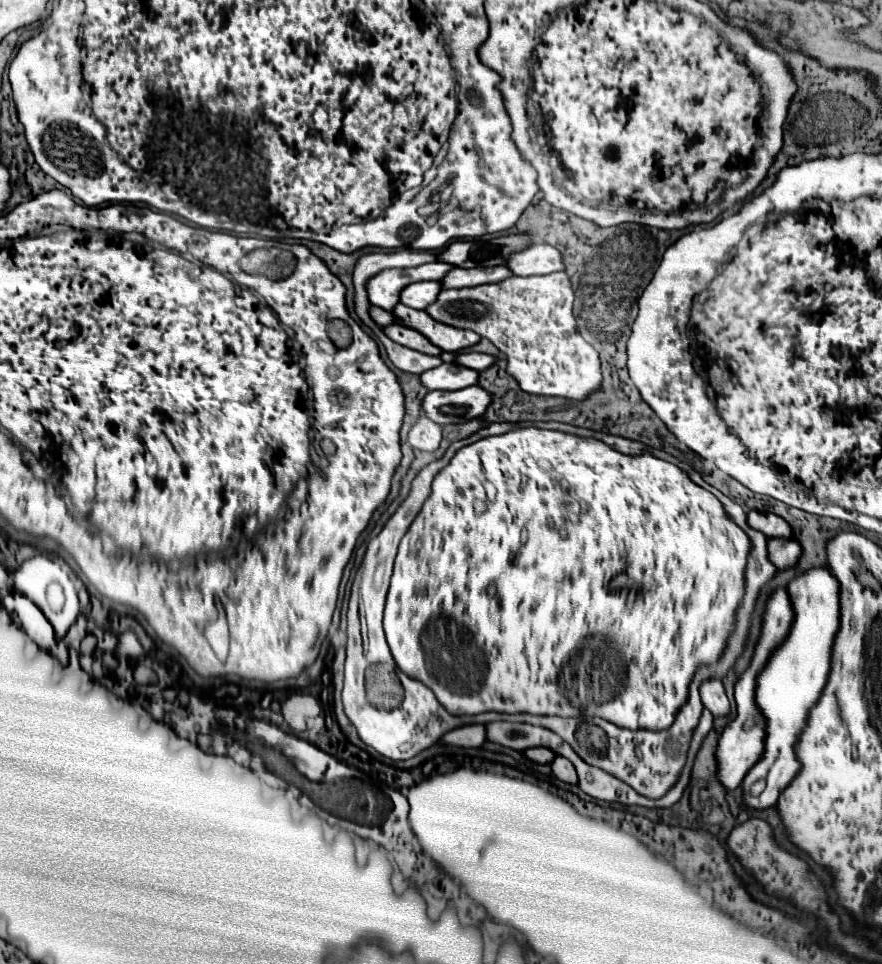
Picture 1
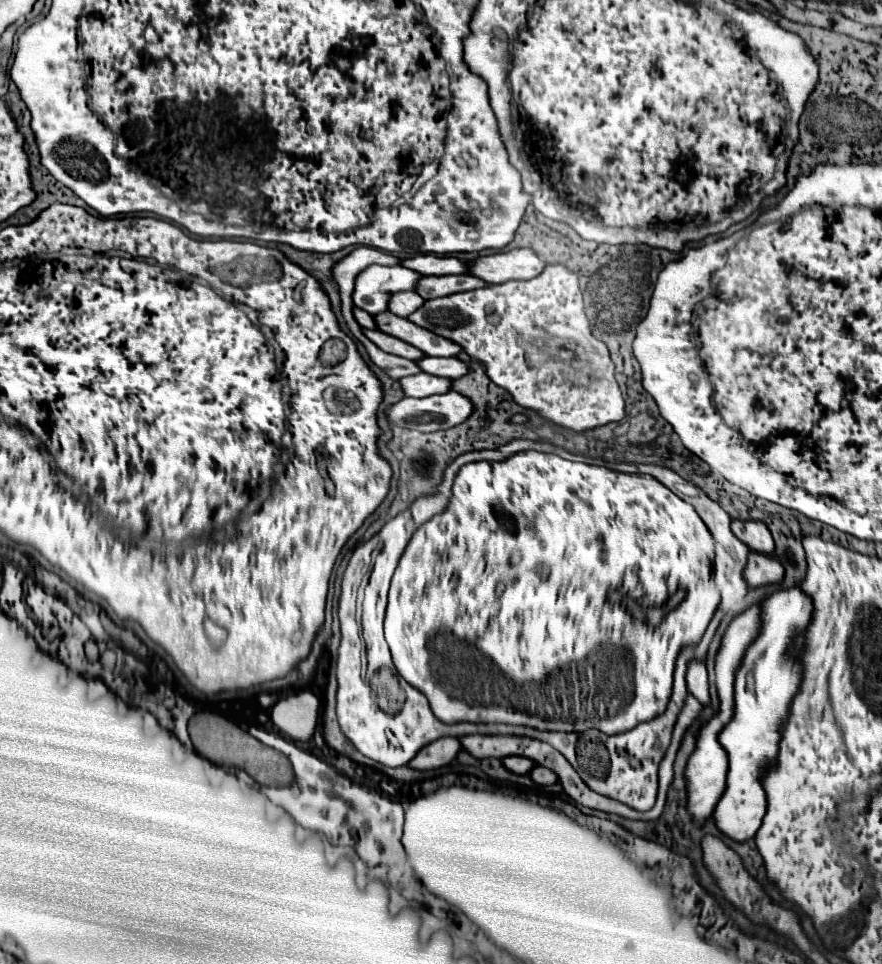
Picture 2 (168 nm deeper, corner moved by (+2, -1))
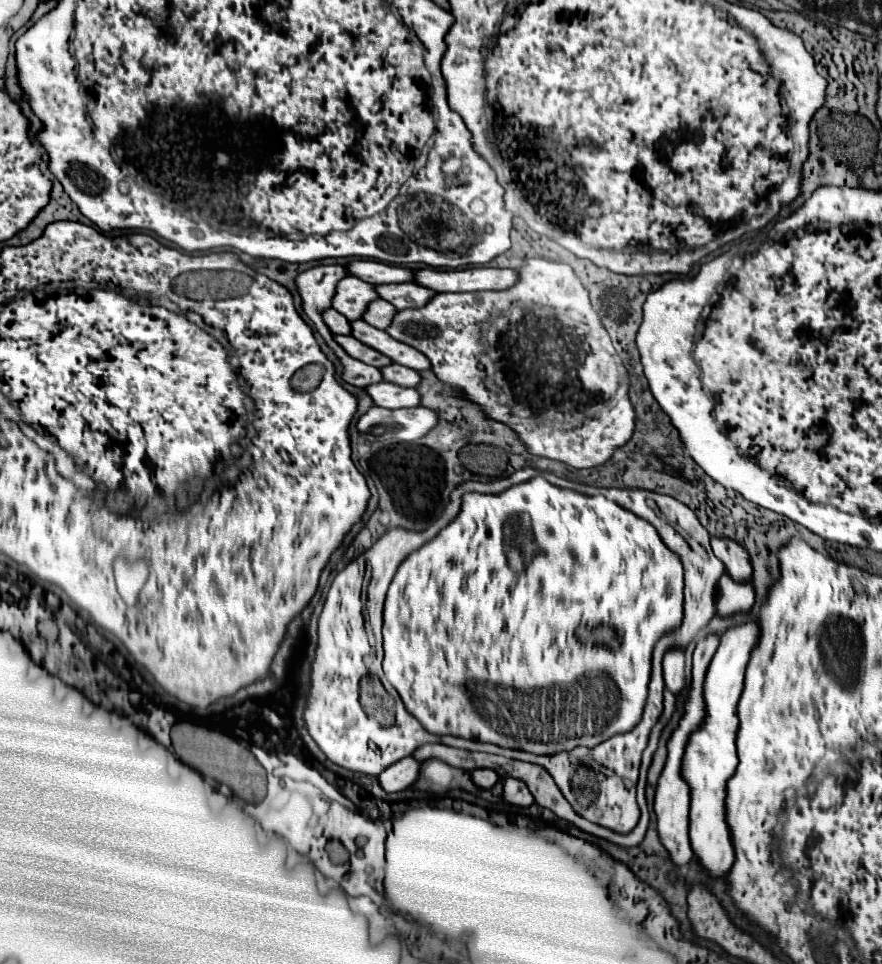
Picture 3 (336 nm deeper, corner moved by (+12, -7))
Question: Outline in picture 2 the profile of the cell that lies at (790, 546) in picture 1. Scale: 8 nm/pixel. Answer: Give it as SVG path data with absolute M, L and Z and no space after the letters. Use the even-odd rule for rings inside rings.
M749 553L749 561L743 571L745 583L751 589L763 587L763 585L777 585L781 583L783 569L777 565L775 557L761 557L761 553Z

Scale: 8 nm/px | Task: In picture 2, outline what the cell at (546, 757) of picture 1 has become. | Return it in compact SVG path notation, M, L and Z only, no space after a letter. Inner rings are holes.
M505 757L501 759L503 767L511 773L517 773L517 775L527 775L529 769L533 769L533 761L529 761L527 757Z

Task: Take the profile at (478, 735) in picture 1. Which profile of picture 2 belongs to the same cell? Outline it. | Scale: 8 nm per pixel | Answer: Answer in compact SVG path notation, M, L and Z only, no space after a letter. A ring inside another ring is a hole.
M445 737L445 739L437 739L433 743L429 743L427 747L423 747L413 761L409 761L411 769L417 771L427 771L427 769L439 769L443 765L447 765L449 761L453 761L453 757L461 751L461 745L457 745L455 737Z

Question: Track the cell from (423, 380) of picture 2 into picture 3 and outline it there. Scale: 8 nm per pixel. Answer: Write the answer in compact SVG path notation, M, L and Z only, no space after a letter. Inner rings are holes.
M375 383L367 387L367 393L373 397L375 405L385 409L401 409L401 407L417 407L419 391L415 387L395 387L395 383Z

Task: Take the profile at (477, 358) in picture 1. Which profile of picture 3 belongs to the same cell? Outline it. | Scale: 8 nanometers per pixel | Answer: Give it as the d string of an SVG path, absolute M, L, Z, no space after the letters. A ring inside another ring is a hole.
M393 363L393 365L383 367L381 373L383 373L383 379L385 381L397 383L397 385L403 385L403 387L417 387L419 385L419 379L421 379L421 373L419 371L411 371L409 367L403 367L399 363Z

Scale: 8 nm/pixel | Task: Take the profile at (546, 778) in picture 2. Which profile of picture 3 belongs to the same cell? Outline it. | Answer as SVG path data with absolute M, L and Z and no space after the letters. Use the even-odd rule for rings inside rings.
M505 779L505 793L503 799L513 805L529 807L533 803L533 795L521 779Z

